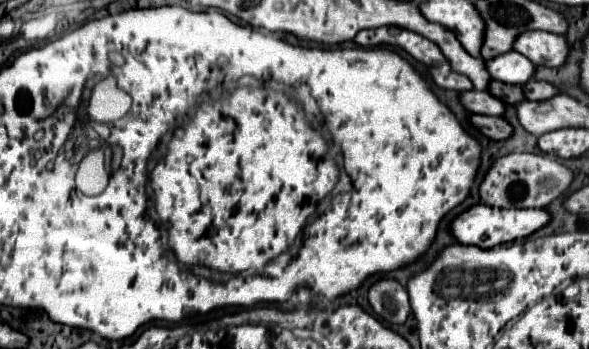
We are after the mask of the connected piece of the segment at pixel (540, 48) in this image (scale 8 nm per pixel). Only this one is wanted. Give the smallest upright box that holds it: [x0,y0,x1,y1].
[514,31,568,67]

